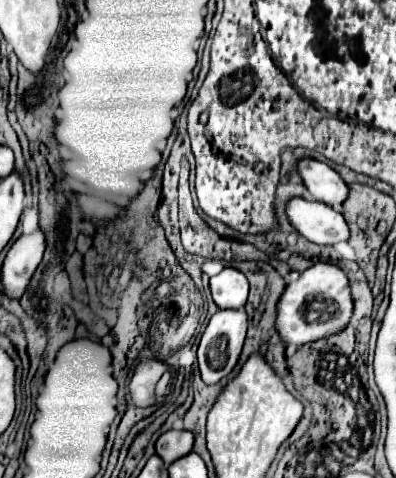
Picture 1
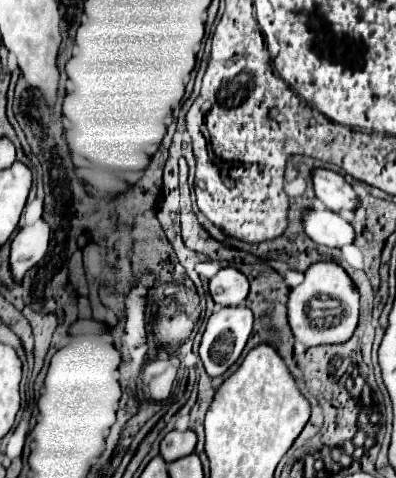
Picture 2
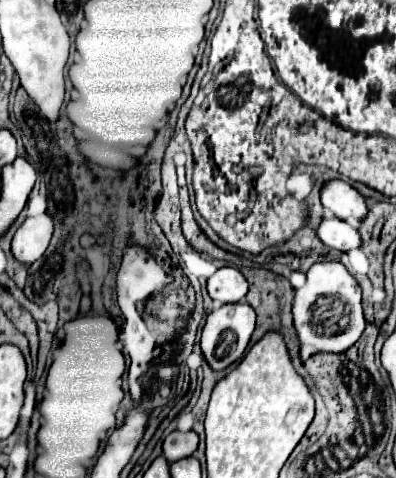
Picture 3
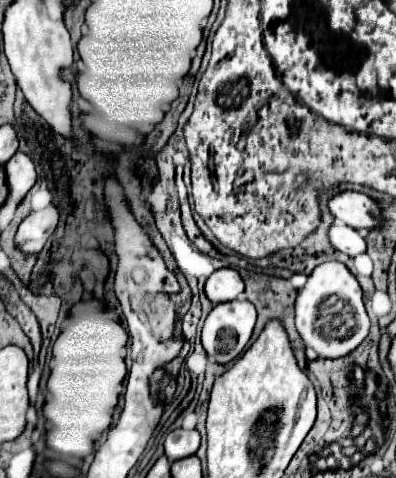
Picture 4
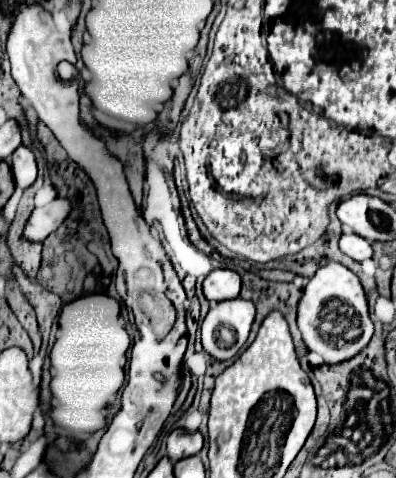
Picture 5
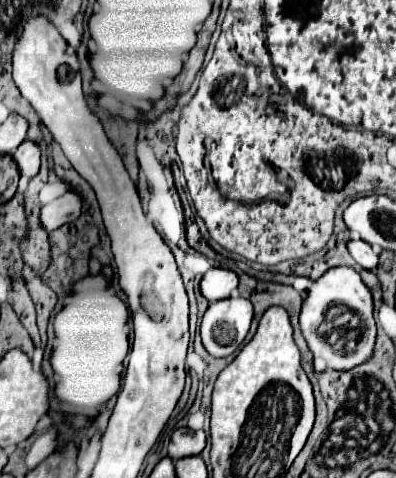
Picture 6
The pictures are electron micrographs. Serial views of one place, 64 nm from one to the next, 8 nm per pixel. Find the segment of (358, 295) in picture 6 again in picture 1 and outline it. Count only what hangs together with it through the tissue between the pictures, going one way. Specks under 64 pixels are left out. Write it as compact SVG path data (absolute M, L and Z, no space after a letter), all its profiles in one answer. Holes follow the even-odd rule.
M318 262L302 272L296 282L286 286L286 292L280 298L276 326L280 336L284 336L284 340L288 342L290 352L296 352L304 344L342 332L352 318L352 310L352 292L342 268L338 268L336 264Z

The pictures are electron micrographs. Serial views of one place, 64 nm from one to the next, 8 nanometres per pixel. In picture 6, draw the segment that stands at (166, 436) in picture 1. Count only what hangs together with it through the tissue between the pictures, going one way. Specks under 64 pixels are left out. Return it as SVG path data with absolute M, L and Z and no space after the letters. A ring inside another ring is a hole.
M178 428L168 444L168 456L172 460L180 460L186 456L196 456L206 446L206 434L204 430L190 430L190 428Z

